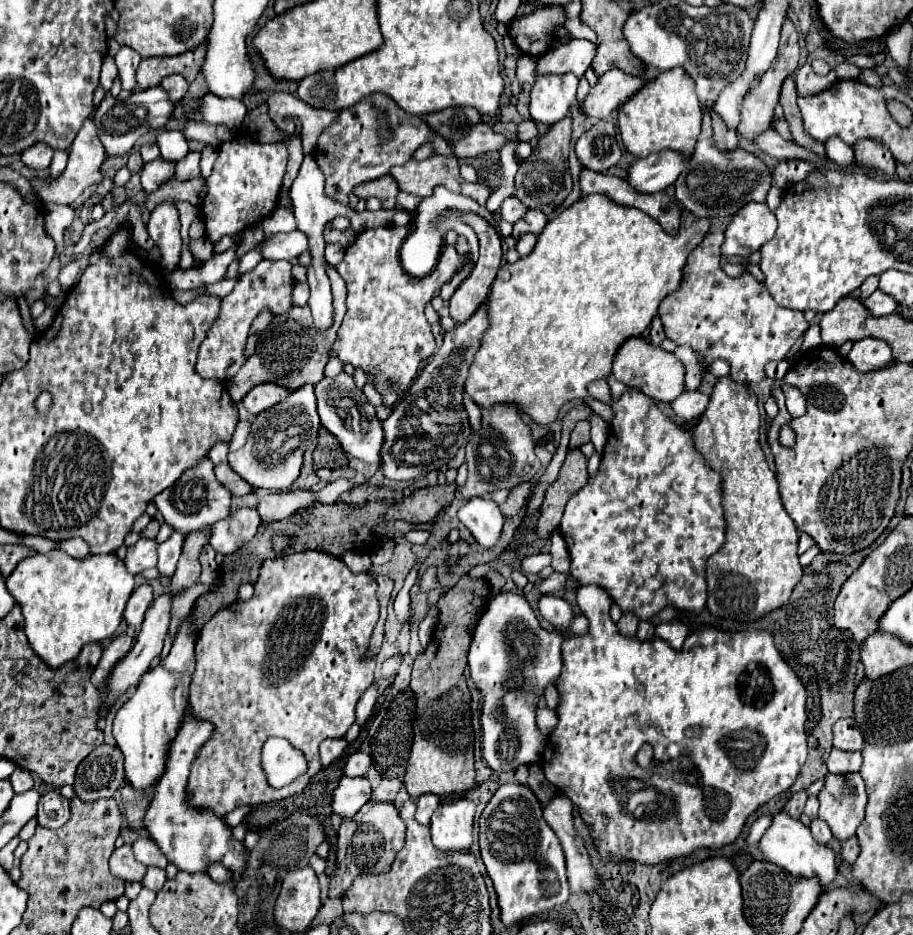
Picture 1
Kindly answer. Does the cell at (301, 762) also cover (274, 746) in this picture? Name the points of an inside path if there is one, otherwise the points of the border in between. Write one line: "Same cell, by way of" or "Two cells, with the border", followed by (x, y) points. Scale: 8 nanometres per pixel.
Same cell, by way of (288, 752)

